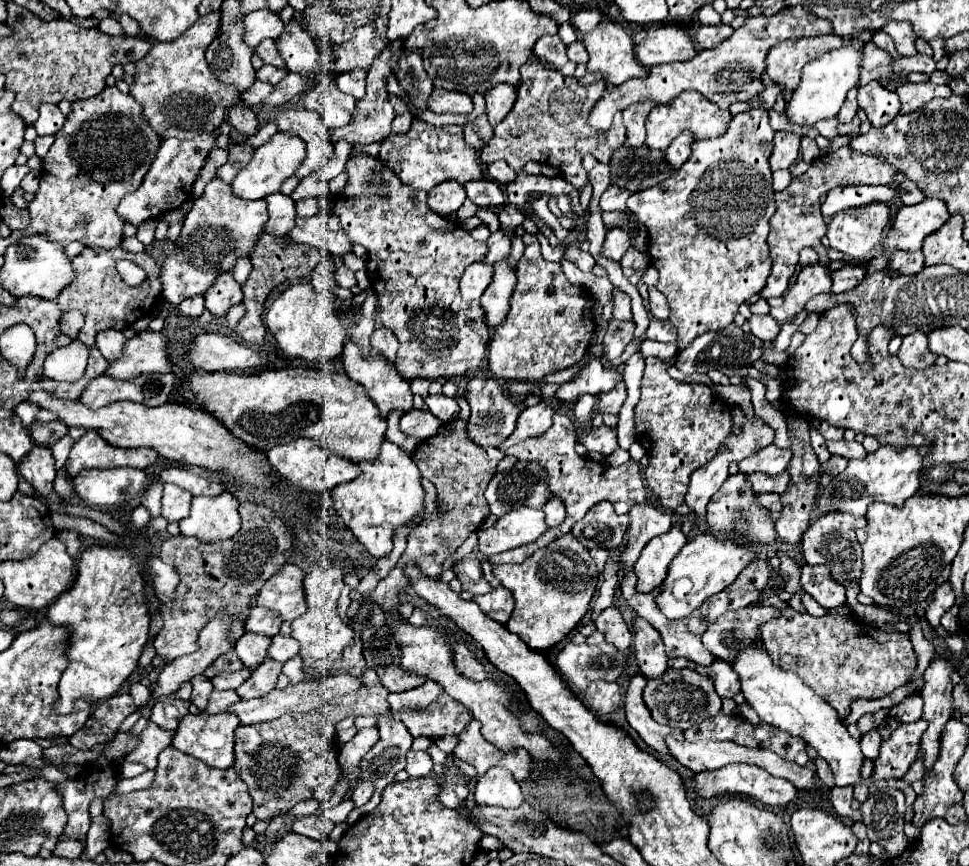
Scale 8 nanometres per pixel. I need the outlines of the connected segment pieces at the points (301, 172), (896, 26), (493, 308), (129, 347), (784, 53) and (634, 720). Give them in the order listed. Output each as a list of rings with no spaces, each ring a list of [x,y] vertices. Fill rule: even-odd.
[[[286,107],[276,113],[274,123],[278,131],[296,133],[306,143],[306,157],[302,165],[294,171],[296,179],[304,179],[306,175],[310,175],[314,169],[324,165],[332,157],[334,145],[330,143],[328,129],[322,125],[320,115],[316,111],[310,111],[304,107],[302,109]]]
[[[900,21],[900,23],[888,23],[882,31],[886,31],[892,39],[894,39],[894,47],[896,53],[902,57],[912,57],[916,55],[916,33],[912,29],[912,25],[908,21]]]
[[[498,261],[494,265],[494,281],[480,297],[480,305],[484,309],[484,321],[488,329],[496,329],[498,325],[502,325],[502,319],[506,319],[508,301],[514,287],[516,287],[514,269],[510,269],[506,261]]]
[[[142,331],[124,345],[124,355],[112,361],[106,375],[114,379],[132,379],[138,373],[168,373],[172,361],[168,357],[168,339],[162,333]]]
[[[818,35],[818,37],[802,37],[802,39],[780,41],[778,45],[770,47],[770,51],[768,51],[768,55],[766,55],[766,71],[768,71],[768,77],[770,77],[774,83],[782,83],[786,89],[794,89],[794,87],[798,87],[802,67],[804,67],[810,59],[814,59],[814,57],[818,57],[818,55],[822,55],[822,53],[826,53],[826,51],[830,51],[832,47],[840,47],[840,39],[838,39],[836,35]]]
[[[634,675],[630,685],[628,685],[628,693],[626,693],[626,719],[630,723],[630,727],[644,739],[644,743],[648,747],[652,747],[658,753],[666,753],[670,755],[670,749],[666,749],[666,737],[674,735],[674,737],[682,737],[684,733],[678,729],[672,729],[668,725],[658,725],[652,717],[650,711],[646,709],[644,701],[642,701],[642,689],[646,687],[646,677],[642,675]]]

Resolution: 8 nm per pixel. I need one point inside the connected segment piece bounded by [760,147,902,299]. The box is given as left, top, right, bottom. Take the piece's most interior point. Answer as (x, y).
(798, 222)

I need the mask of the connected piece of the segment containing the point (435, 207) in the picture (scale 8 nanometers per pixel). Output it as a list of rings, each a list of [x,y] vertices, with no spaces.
[[[446,181],[442,185],[436,185],[430,193],[428,193],[428,205],[434,213],[440,215],[452,215],[456,213],[462,203],[466,199],[466,189],[462,185],[458,185],[456,181]]]

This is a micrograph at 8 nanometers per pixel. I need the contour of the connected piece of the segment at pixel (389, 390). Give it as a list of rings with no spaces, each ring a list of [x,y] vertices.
[[[346,341],[342,357],[340,357],[340,363],[342,363],[342,367],[344,367],[344,371],[348,373],[350,379],[354,379],[356,383],[364,385],[364,389],[368,391],[372,401],[378,405],[382,417],[386,417],[388,411],[392,411],[392,409],[402,409],[402,411],[410,411],[412,409],[412,391],[410,391],[408,381],[400,377],[400,373],[396,371],[394,363],[386,361],[386,357],[380,357],[380,353],[376,353],[374,349],[370,349],[368,355],[362,355],[362,351],[354,343]]]

